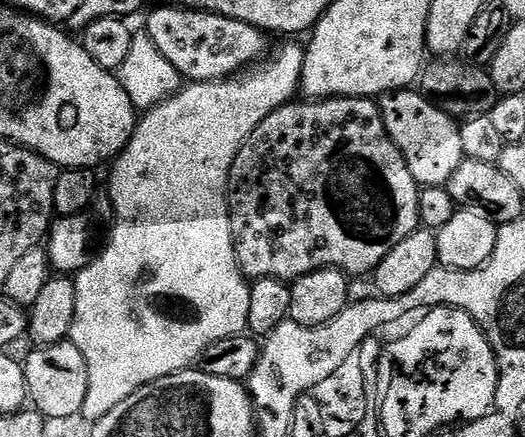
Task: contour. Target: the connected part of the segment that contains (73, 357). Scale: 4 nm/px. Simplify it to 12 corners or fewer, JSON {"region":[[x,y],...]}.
{"region":[[68,340],[23,358],[28,401],[46,420],[76,419],[87,360]]}

